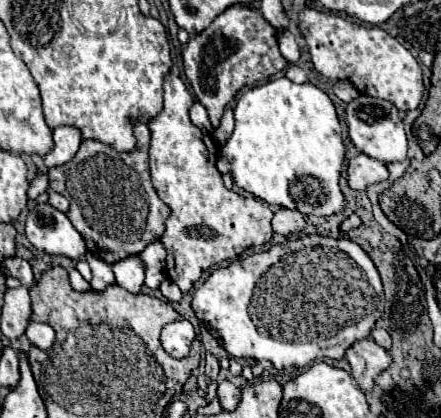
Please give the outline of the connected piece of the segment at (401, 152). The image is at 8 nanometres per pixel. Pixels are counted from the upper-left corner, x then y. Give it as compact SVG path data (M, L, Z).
M361 95L347 103L347 127L349 127L349 139L355 143L355 147L379 161L405 161L407 159L407 137L403 129L403 121L399 117L397 107L391 101Z

